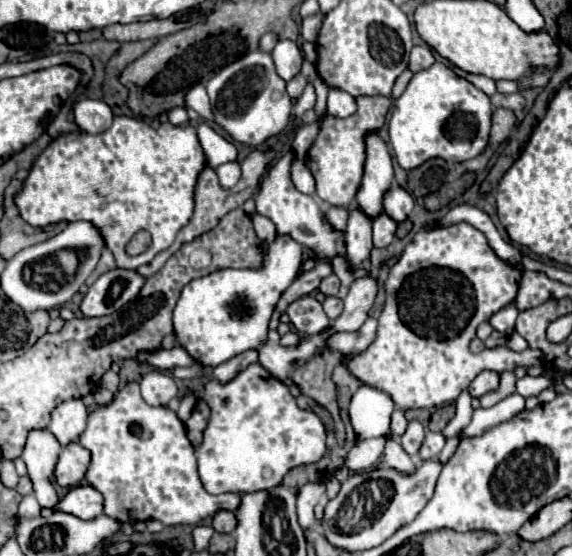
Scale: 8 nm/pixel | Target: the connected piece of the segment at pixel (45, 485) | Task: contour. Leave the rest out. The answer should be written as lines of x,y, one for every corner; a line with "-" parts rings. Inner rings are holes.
34,429
26,439
26,447
22,459
28,467
28,475
34,483
36,499
42,507
54,507
58,503
58,495
54,491
54,465
58,461
62,445
54,439
50,429

